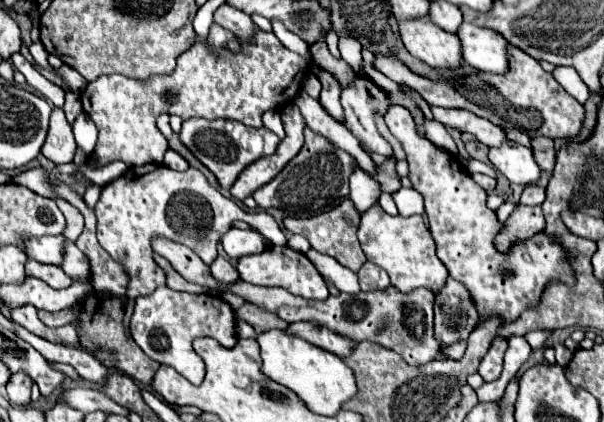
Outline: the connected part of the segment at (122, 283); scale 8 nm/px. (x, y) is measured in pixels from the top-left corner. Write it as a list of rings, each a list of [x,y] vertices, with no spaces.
[[[59,186],[63,198],[67,198],[79,212],[85,216],[85,230],[77,238],[79,250],[89,258],[91,262],[91,284],[97,292],[109,292],[115,296],[125,296],[127,288],[127,274],[123,266],[119,266],[97,242],[93,236],[93,210],[89,210],[79,194],[75,194],[67,186]]]

